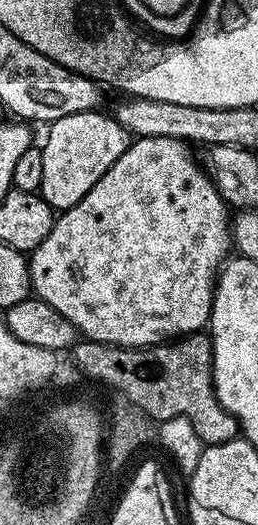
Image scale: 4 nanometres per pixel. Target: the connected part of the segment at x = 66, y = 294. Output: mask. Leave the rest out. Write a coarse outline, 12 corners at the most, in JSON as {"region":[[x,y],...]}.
{"region":[[135,138],[30,251],[84,339],[210,323],[232,215],[188,143]]}

